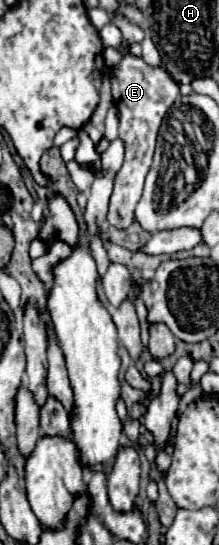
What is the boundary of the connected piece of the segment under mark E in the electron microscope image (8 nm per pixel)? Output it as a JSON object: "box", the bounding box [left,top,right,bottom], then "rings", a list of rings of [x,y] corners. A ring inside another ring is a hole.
{"box":[106,56,180,230],"rings":[[[124,56],[122,62],[116,68],[112,68],[110,80],[114,104],[120,116],[120,138],[126,144],[126,158],[122,168],[114,176],[114,190],[110,196],[106,220],[110,226],[124,230],[134,222],[134,208],[142,198],[142,186],[152,164],[152,154],[162,118],[174,104],[174,100],[180,96],[180,90],[174,78],[164,68],[152,68],[142,58],[134,56]]]}

